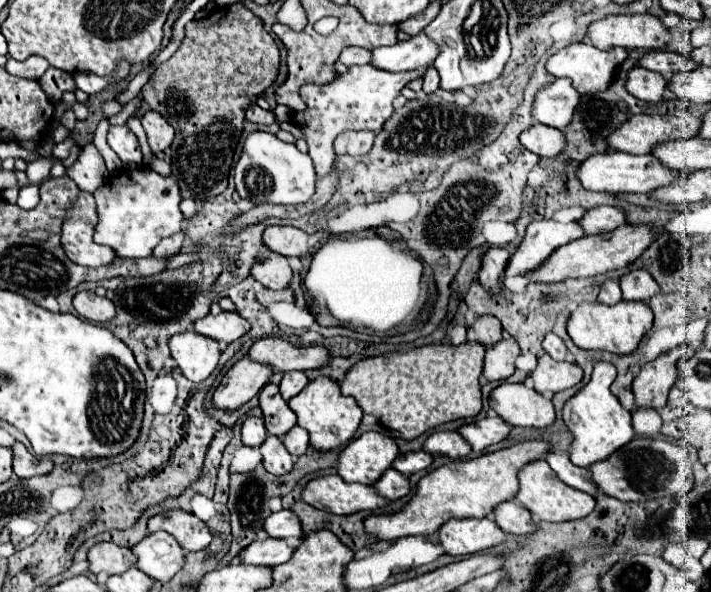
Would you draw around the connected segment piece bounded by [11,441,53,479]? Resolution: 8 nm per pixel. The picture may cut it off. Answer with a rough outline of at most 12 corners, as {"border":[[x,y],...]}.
{"border":[[19,441],[13,451],[13,473],[29,479],[53,469],[51,459],[39,461]]}

